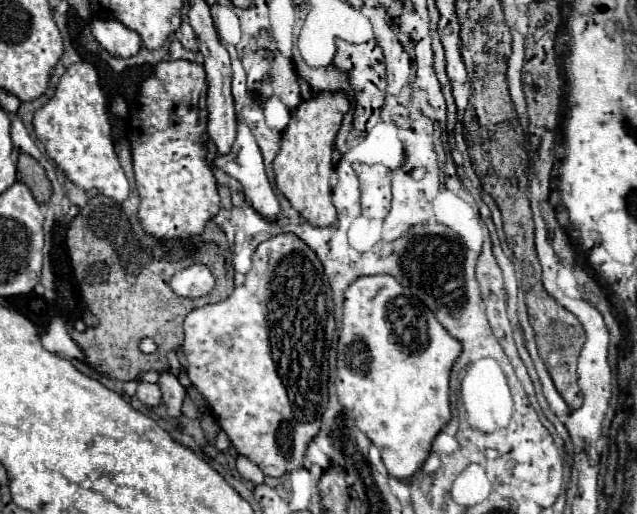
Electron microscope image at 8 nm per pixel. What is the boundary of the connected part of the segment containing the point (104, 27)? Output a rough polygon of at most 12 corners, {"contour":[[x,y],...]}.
{"contour":[[95,19],[93,37],[113,55],[131,57],[141,37],[115,19]]}

